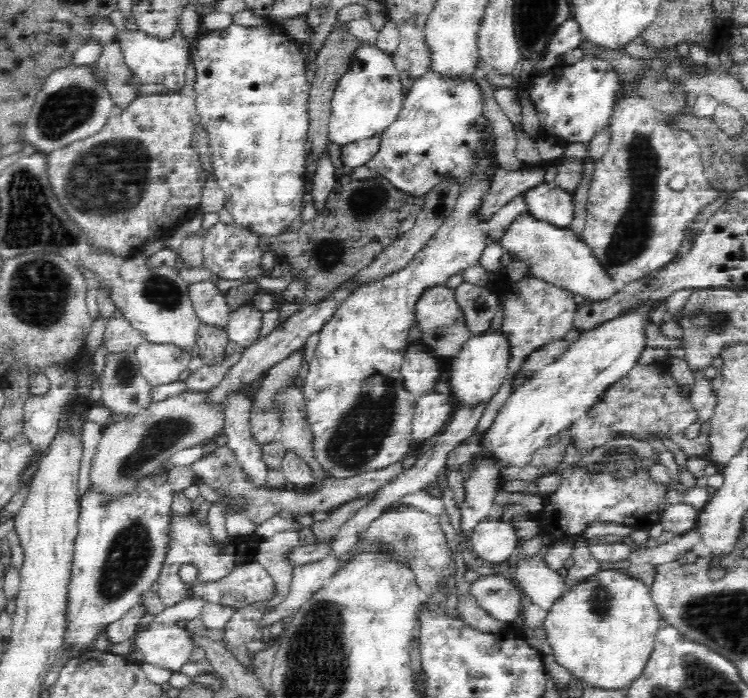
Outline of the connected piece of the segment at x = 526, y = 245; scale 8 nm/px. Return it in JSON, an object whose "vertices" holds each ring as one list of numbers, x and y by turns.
{"vertices":[[522,214,506,230,507,234,498,244,506,249,515,260,530,267,530,279,542,279,558,288,578,296,585,296,585,302,602,302,616,294,616,287,602,263,594,257,592,250,568,227,558,228,552,224]]}

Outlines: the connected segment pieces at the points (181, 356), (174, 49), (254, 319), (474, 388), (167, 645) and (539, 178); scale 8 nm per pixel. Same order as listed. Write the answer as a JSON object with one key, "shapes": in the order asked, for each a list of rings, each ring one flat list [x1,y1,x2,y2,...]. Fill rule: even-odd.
{"shapes":[[[142,343,135,348,140,374,151,387,178,381,190,364,190,356,171,344]],[[176,27,169,37,163,39,150,36,140,29,126,29,118,32,117,43,125,56,126,63,142,84,162,84,167,88,165,94,178,93,185,85,186,68,190,62,192,49,190,49,190,42,184,38,182,28]],[[249,304,240,307,230,313,227,336,238,348,246,349,260,336,263,313]],[[490,330,486,334,466,340,462,350,451,360,447,378,455,406,487,405,504,382,509,361,509,344,501,330]],[[151,622,148,626,137,631,135,644,141,650,144,663,164,668,172,673,179,672,186,663,191,662,193,650,196,645,193,635,185,628,184,624,164,624]],[[544,165,536,168,527,167,524,170,504,170,498,166,495,170,491,178,490,191,485,195,480,210,483,222,517,196,545,183,546,166]]]}

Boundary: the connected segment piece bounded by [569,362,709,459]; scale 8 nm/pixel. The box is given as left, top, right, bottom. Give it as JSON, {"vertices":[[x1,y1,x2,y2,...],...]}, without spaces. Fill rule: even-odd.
{"vertices":[[665,362,648,365,636,363,626,374,614,384,590,407,590,410,570,426,574,446,578,450,591,451,603,446,608,441,625,436,632,436,642,442,647,451,650,438,668,438,675,442,690,458,701,458,708,448,709,423,700,422,701,430,695,438,688,438,685,430,698,421,698,413,692,406,690,394,688,398,681,396,674,384]]}

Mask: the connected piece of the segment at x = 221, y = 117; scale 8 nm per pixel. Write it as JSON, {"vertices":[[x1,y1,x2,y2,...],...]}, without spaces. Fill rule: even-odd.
{"vertices":[[268,21,260,26,246,27,239,24,230,24,226,30,218,32,200,33,195,45,192,57,192,66,196,70,195,107,198,113,199,122,204,130,208,132,209,148,211,149,213,170,215,180,226,194,225,208,234,219,234,224,246,228,260,236,278,236,286,228,290,228,294,220,298,218,304,208,303,195,305,193,304,174,306,174,306,158,310,154,308,148,308,126,310,117,308,104,310,96,311,73,307,68,307,60,302,58,300,42,290,38,286,29,281,23]]}

